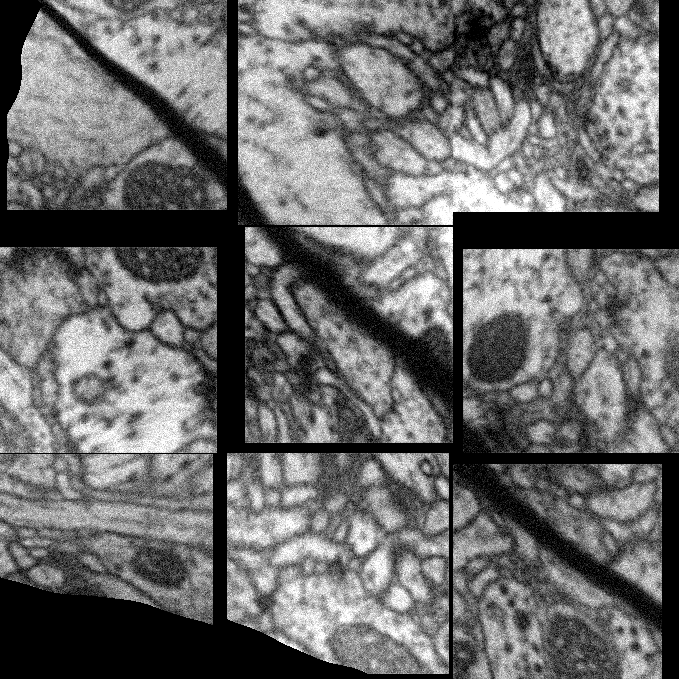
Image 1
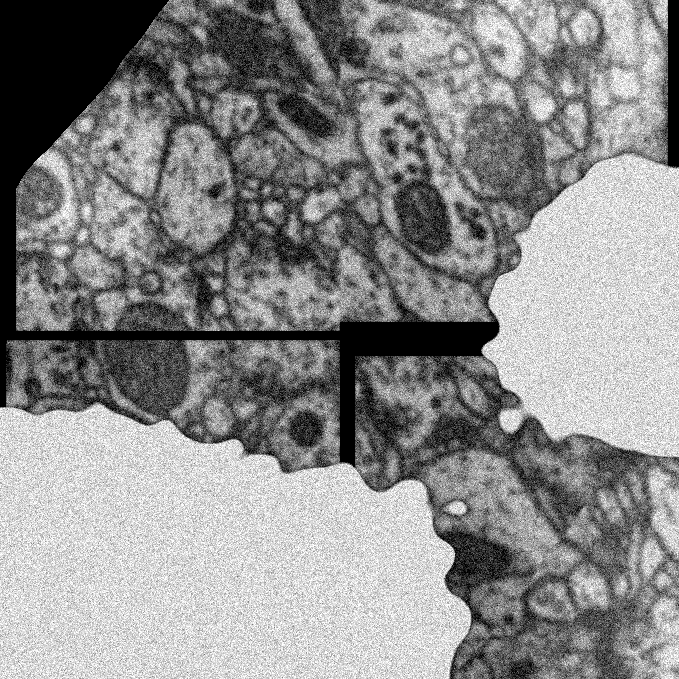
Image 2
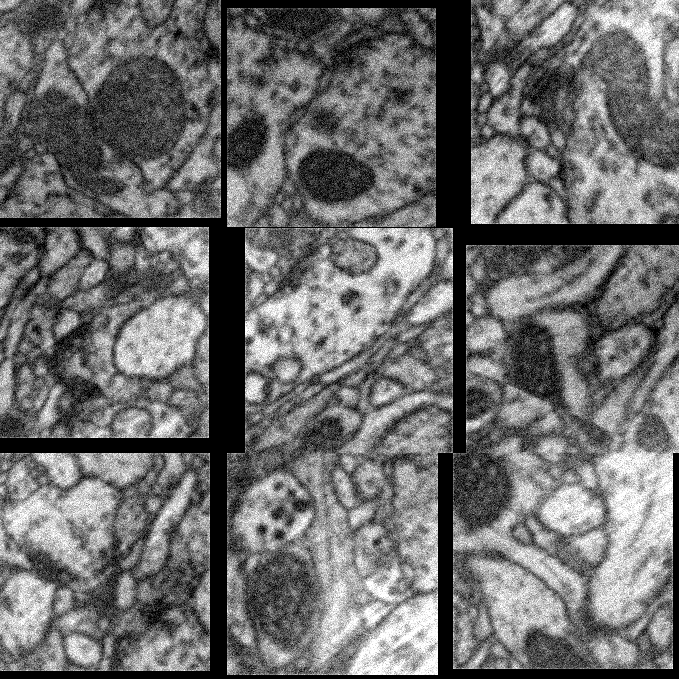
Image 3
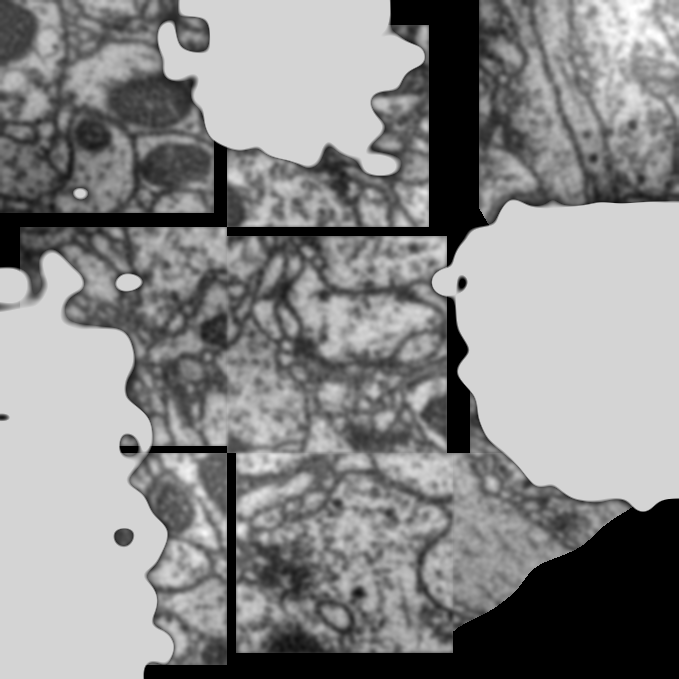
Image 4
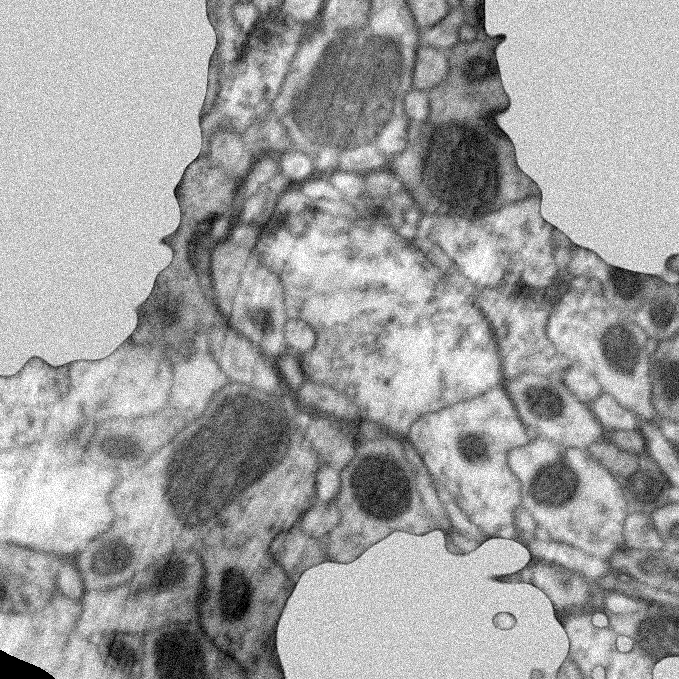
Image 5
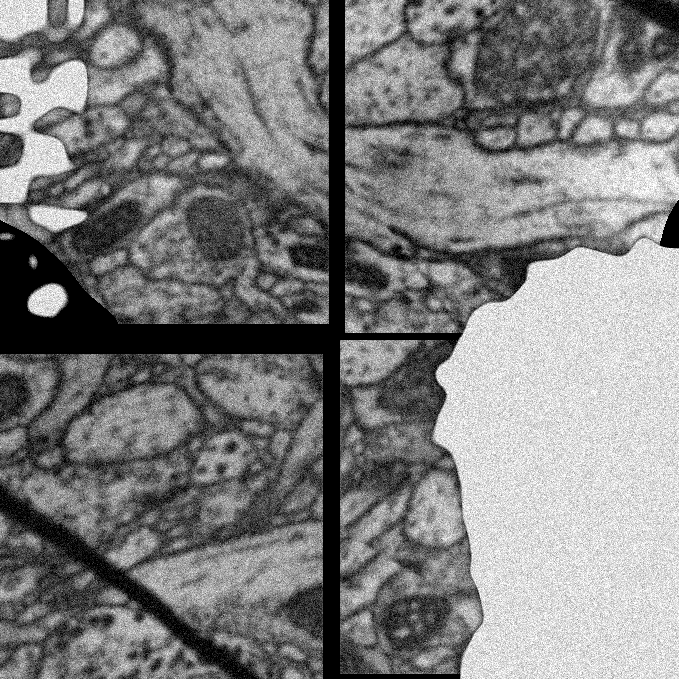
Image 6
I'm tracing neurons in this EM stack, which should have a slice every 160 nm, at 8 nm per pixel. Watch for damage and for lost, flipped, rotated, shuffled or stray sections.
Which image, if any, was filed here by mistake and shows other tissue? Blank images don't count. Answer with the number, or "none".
5

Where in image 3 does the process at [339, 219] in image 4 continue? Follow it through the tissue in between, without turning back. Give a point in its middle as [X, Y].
[371, 148]

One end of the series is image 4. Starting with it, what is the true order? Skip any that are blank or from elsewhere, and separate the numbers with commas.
4, 1, 3, 2, 6

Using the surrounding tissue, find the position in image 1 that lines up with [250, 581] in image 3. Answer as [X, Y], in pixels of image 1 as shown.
[554, 673]

